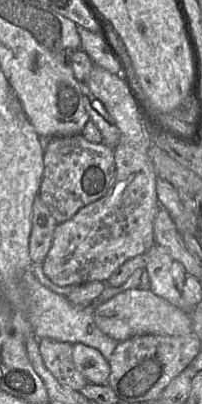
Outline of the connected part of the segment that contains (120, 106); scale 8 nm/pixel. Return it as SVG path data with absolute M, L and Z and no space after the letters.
M94 65L87 85L96 98L103 103L120 131L119 141L113 149L116 171L103 197L79 209L73 217L55 227L52 245L42 262L42 267L44 274L60 287L92 281L105 282L122 263L136 255L144 254L155 243L153 224L159 202L156 194L157 176L148 156L148 148L152 143L149 129L144 124L121 73L112 74Z

